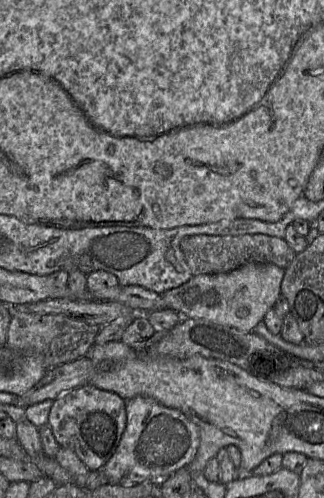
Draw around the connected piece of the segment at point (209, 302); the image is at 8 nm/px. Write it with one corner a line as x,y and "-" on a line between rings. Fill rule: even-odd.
249,262
228,272
195,275
161,296
165,309
172,309
182,317
206,319
250,332
275,305
284,274
285,269
274,264

